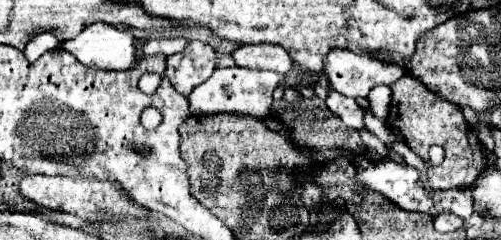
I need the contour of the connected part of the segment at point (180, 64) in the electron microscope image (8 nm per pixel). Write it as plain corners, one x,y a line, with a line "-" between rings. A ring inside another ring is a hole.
191,41
185,51
167,57
167,79
181,95
189,95
193,87
209,79
215,71
215,51
203,41

